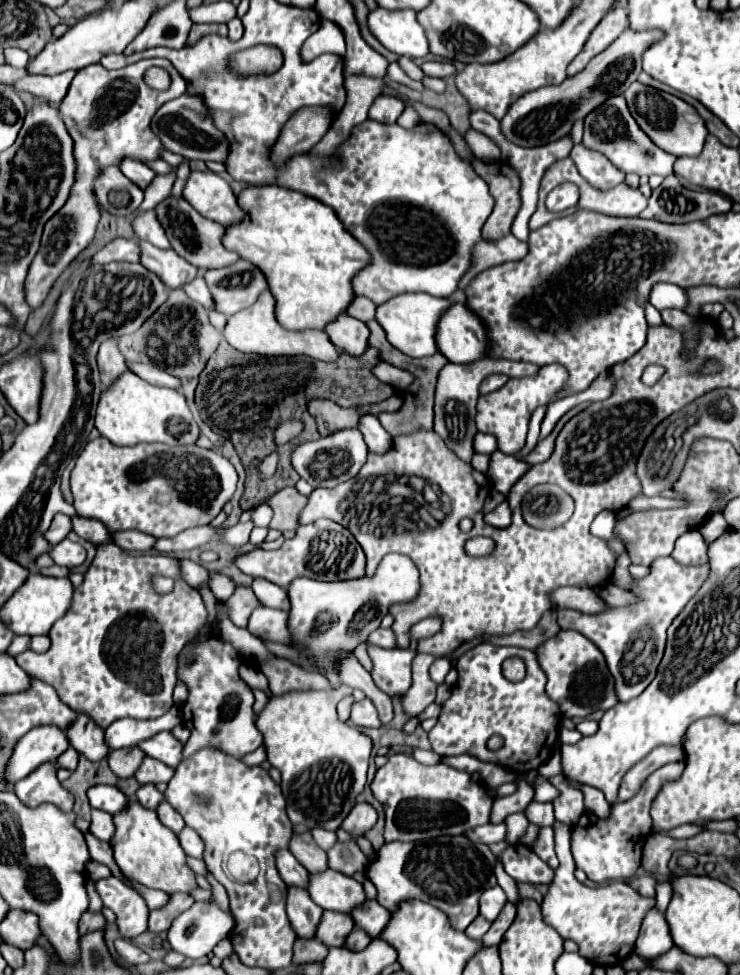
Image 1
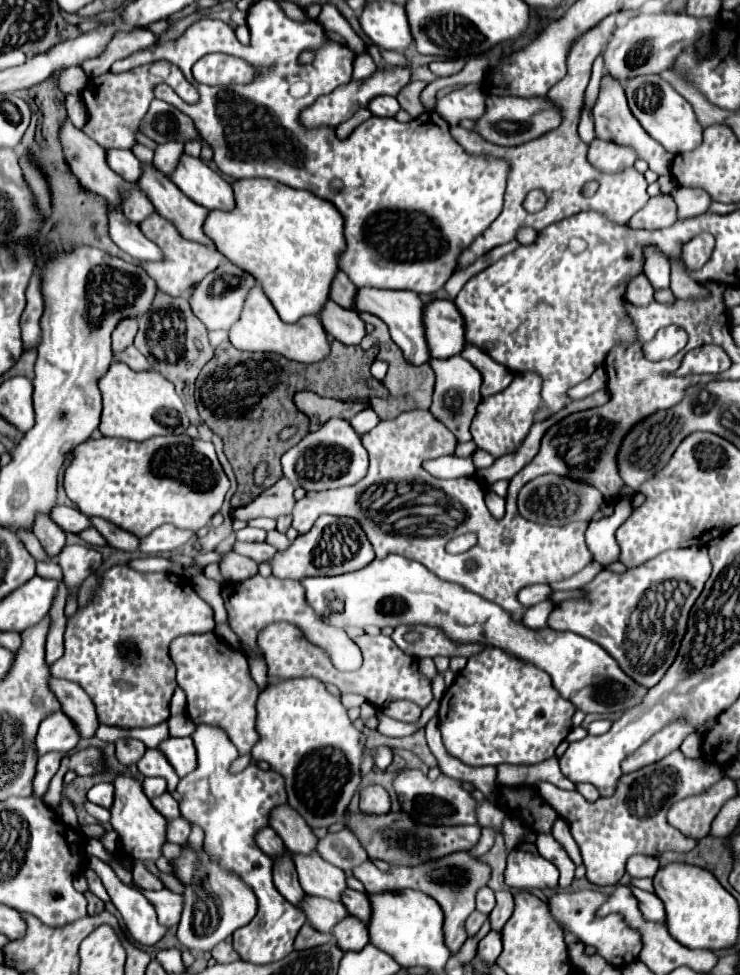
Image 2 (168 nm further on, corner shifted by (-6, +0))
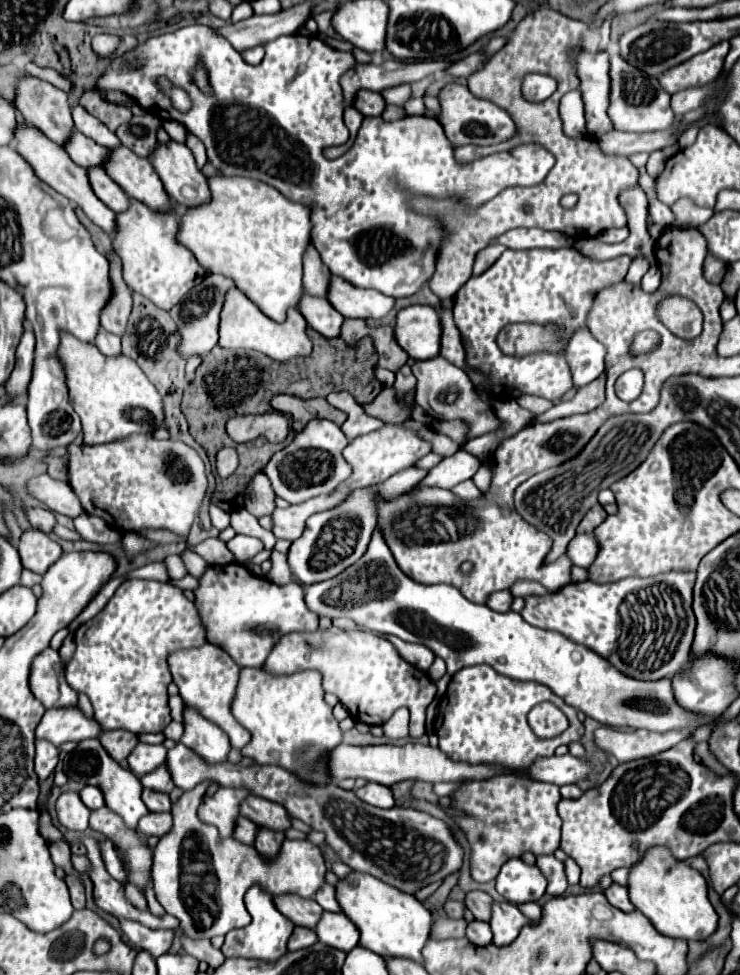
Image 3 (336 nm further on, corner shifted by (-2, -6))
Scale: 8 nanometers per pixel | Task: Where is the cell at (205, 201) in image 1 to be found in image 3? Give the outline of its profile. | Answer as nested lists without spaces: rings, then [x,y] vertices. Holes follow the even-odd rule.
[[[170,141],[168,145],[158,145],[154,155],[152,155],[152,165],[156,169],[156,173],[160,175],[164,189],[168,191],[168,195],[182,207],[198,207],[210,201],[210,187],[208,187],[208,179],[202,175],[202,171],[196,167],[196,161],[190,153],[190,149],[186,145],[174,143]]]

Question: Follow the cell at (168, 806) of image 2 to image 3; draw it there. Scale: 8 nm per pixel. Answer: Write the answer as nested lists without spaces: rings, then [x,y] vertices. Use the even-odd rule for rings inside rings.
[[[144,789],[142,801],[152,813],[170,813],[172,811],[172,803],[170,803],[170,797],[166,793],[156,793],[156,791]]]

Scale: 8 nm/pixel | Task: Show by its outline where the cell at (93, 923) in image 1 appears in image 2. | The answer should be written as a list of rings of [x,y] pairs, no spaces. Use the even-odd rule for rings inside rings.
[[[84,891],[84,897],[88,901],[88,915],[98,915],[104,909],[104,903],[90,891]]]

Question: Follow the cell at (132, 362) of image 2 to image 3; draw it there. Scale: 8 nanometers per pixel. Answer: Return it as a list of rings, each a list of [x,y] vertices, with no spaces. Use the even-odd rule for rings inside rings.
[[[100,329],[102,333],[98,333],[96,337],[96,347],[100,349],[100,353],[108,355],[108,357],[114,357],[114,355],[122,355],[122,347],[120,347],[120,337]]]

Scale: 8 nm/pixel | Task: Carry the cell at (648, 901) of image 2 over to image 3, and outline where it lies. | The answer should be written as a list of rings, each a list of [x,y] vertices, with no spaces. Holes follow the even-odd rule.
[[[614,883],[610,889],[606,889],[604,895],[608,897],[608,901],[610,901],[614,907],[618,907],[618,909],[622,909],[622,911],[634,911],[634,909],[636,909],[636,907],[632,905],[632,901],[628,899],[628,889],[622,887],[622,885],[618,885],[618,883]]]

